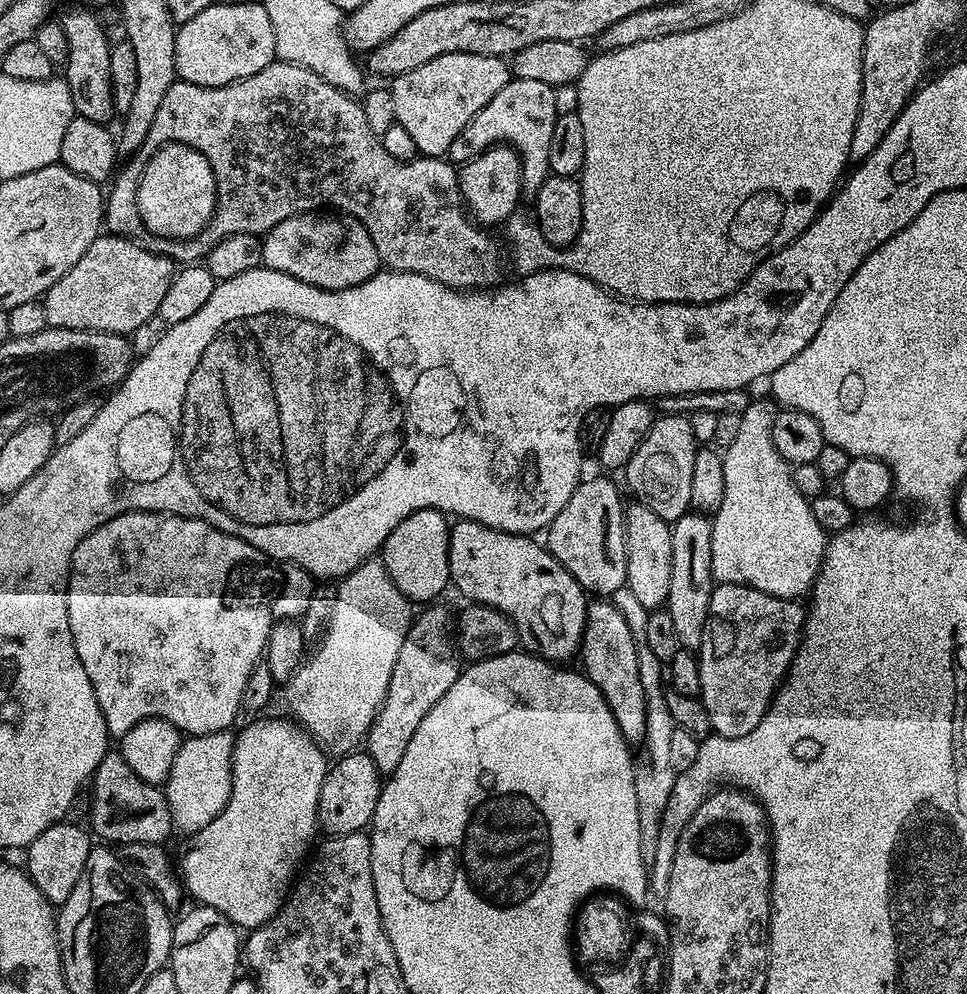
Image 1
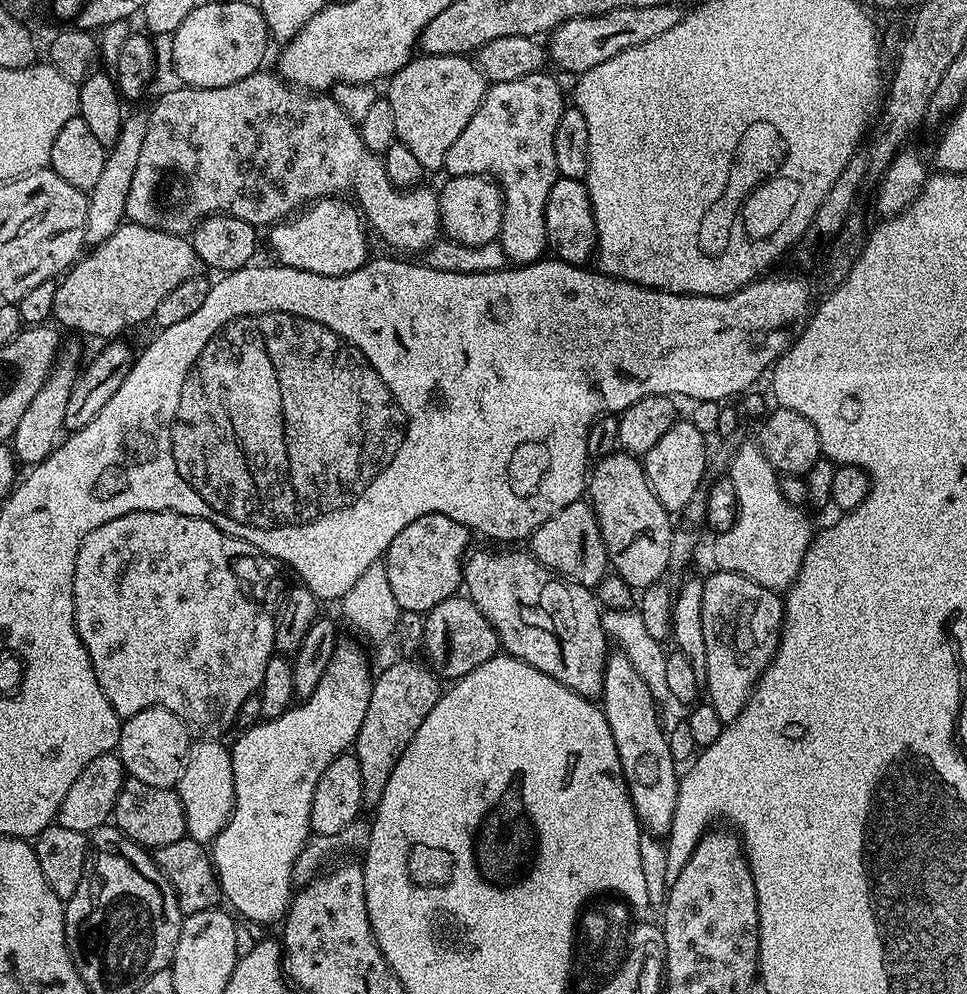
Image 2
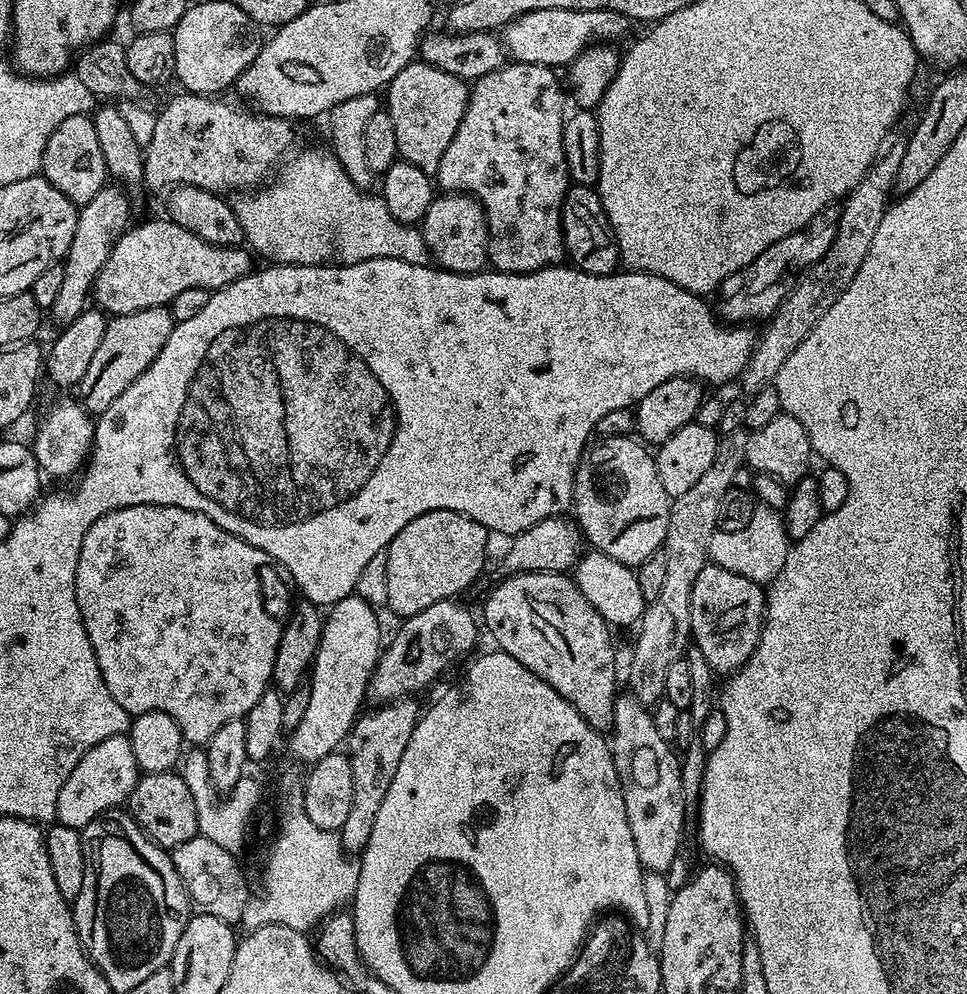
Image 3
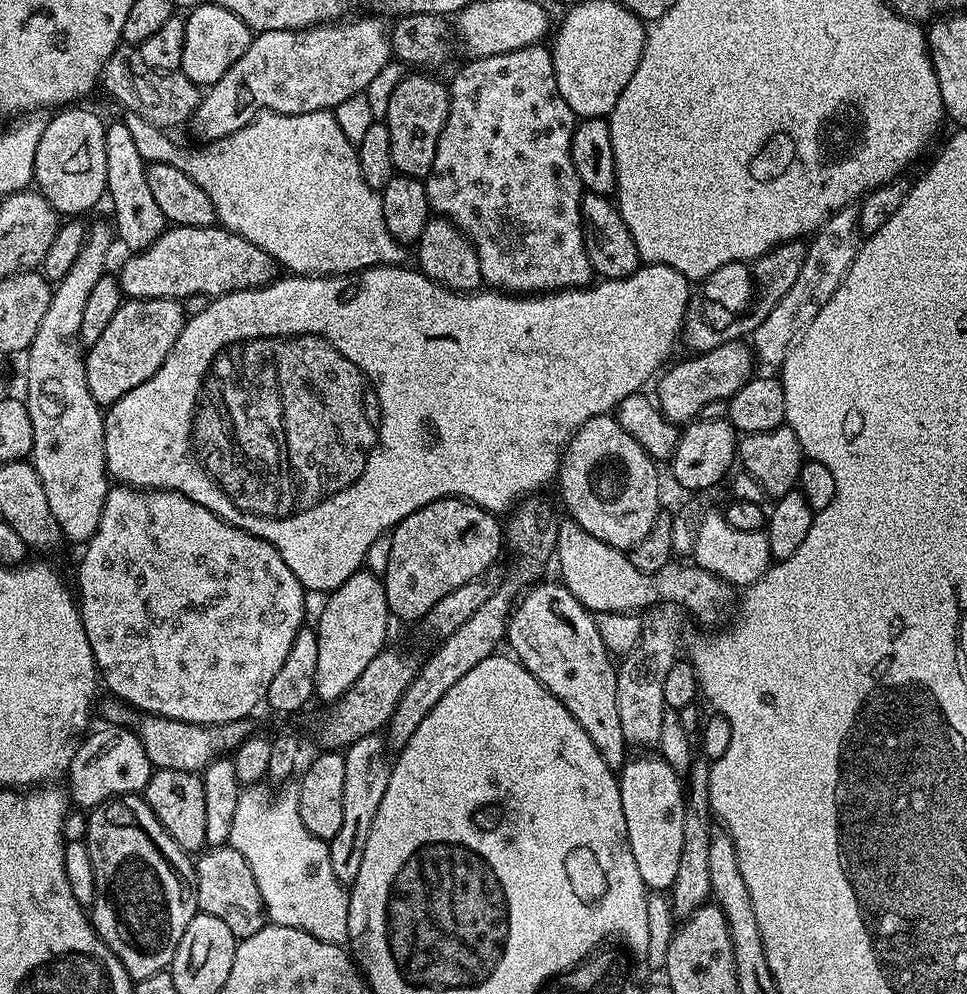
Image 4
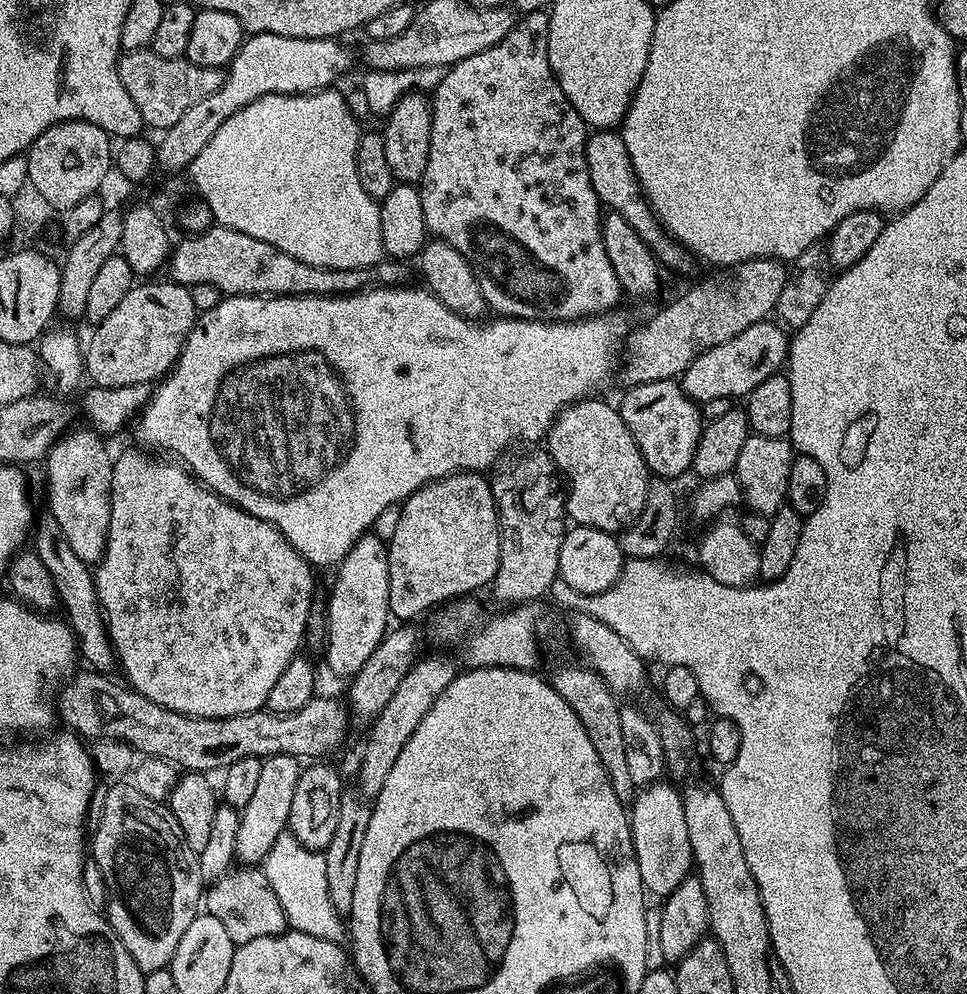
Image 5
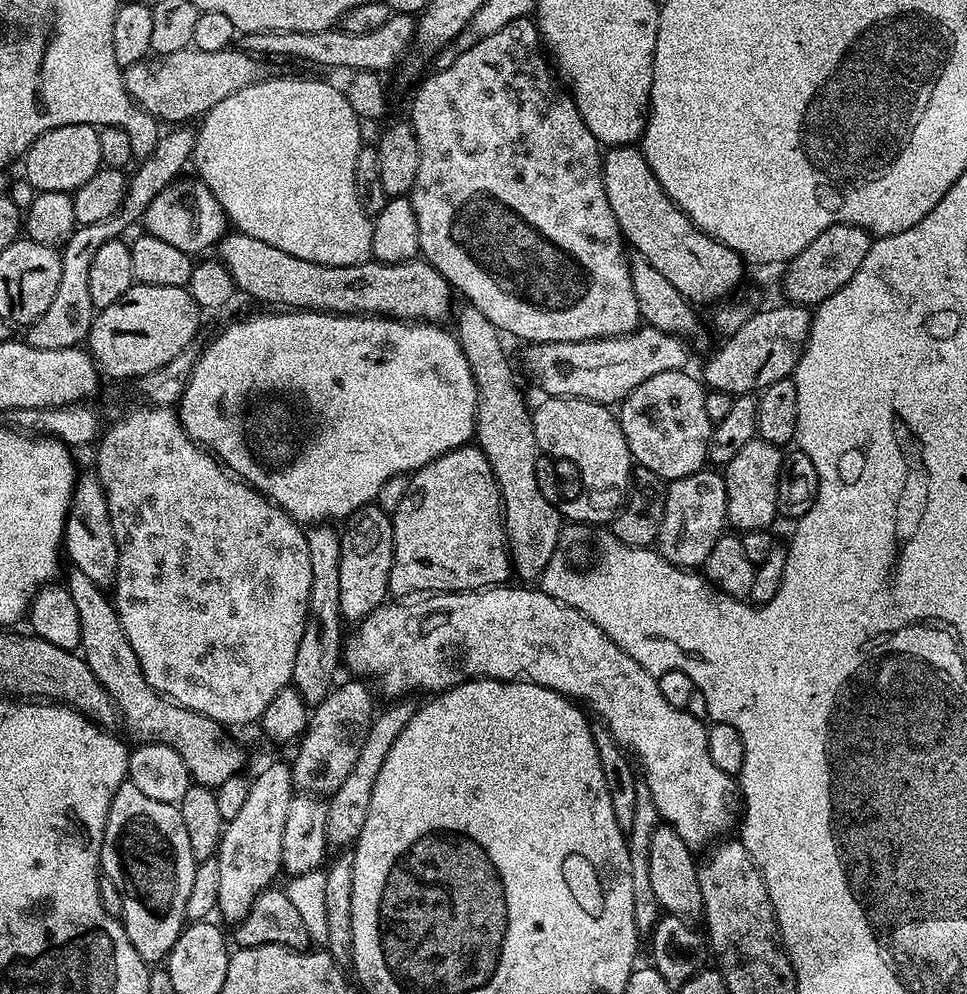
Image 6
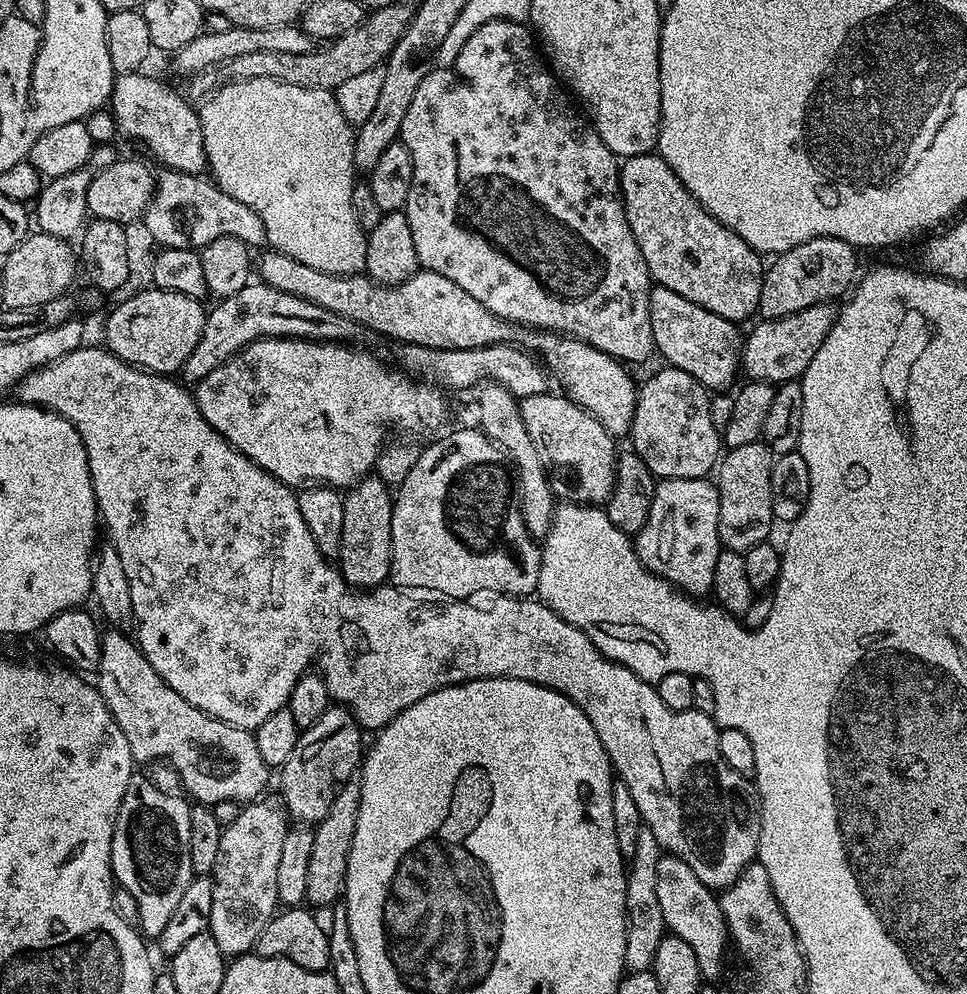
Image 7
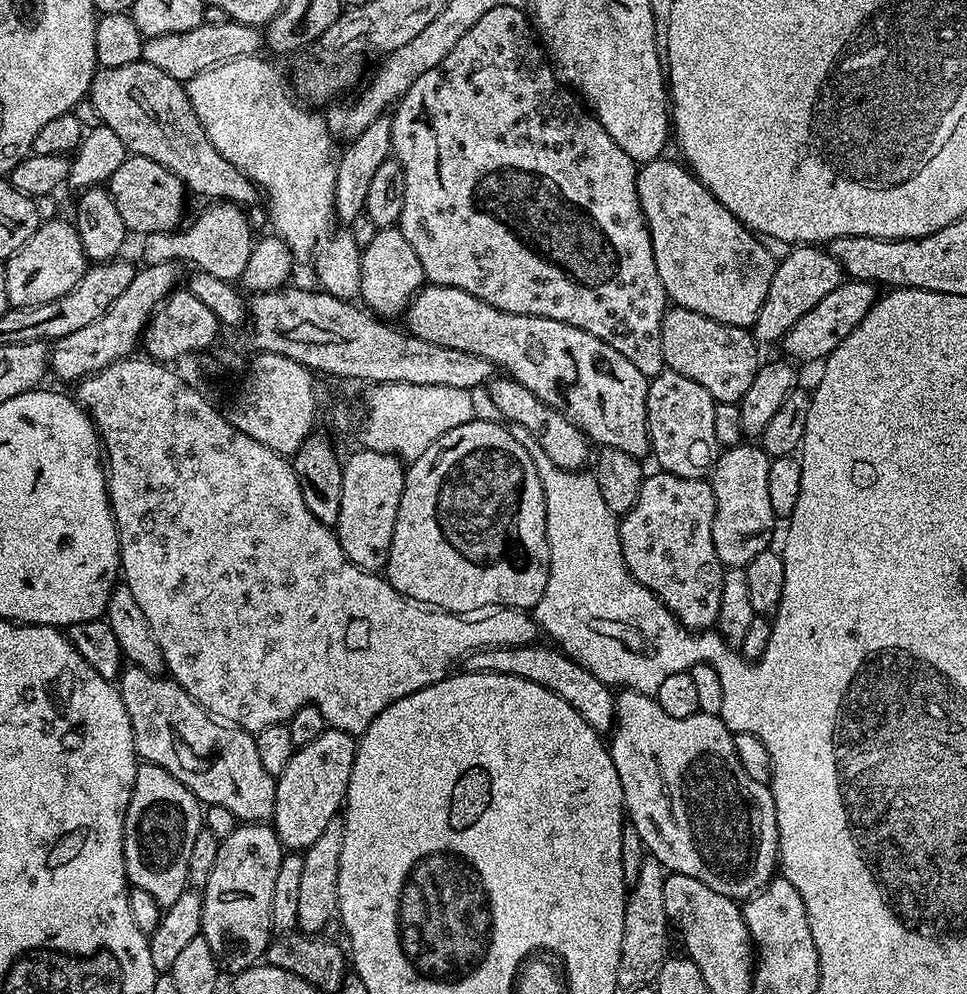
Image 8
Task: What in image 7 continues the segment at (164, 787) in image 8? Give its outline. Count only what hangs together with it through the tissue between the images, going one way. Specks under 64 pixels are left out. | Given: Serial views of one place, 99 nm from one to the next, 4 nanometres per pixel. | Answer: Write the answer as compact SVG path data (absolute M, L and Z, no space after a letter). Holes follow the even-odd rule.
M136 774L133 775L130 786L126 786L126 794L118 810L112 839L112 874L115 883L130 890L134 902L138 902L140 915L138 928L148 938L151 936L159 938L162 930L166 930L166 925L182 898L182 893L194 879L190 866L190 804L183 795L180 796L175 796L172 792L163 792L154 781Z

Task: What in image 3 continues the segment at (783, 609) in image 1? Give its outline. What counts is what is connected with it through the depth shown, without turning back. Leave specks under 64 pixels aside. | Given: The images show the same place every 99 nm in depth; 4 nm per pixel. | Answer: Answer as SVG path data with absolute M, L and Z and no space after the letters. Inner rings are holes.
M711 562L702 566L698 578L694 578L694 586L690 594L690 614L692 615L692 635L694 644L702 650L716 674L731 674L741 668L754 654L760 641L760 632L764 628L764 610L766 592L761 585L750 578L742 578L742 574L734 574L734 570L726 570Z

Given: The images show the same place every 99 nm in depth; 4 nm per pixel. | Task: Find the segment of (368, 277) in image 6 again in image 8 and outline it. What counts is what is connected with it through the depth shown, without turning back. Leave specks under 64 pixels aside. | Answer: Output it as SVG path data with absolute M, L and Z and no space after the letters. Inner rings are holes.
M428 284L413 296L406 309L408 316L407 331L422 338L426 342L434 342L434 346L450 346L450 350L466 350L466 354L478 354L478 358L486 358L497 369L503 370L513 380L517 380L530 394L534 394L542 402L556 406L560 400L560 360L572 360L572 368L576 373L572 376L572 385L564 396L563 407L566 415L593 445L623 450L637 458L649 455L652 440L648 436L648 397L649 377L614 350L602 338L594 338L586 330L578 326L570 326L566 322L558 322L554 318L538 318L526 314L510 314L506 310L498 310L482 298L474 298L474 294L466 294L466 290L458 290L450 286Z

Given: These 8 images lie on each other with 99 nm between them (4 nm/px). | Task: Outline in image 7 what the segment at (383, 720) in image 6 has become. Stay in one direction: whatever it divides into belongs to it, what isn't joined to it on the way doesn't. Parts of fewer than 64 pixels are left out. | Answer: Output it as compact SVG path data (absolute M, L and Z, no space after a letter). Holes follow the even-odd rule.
M359 783L341 784L336 791L334 802L330 802L330 810L326 810L326 818L322 818L320 823L315 825L314 847L306 877L306 901L313 909L335 905L343 897L350 846L354 846L354 826L358 826L359 805Z

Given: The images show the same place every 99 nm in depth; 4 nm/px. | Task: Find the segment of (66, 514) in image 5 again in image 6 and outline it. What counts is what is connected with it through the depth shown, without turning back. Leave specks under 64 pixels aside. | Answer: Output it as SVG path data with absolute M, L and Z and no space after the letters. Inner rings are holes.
M95 471L77 475L76 489L72 492L72 504L68 508L68 521L64 527L63 551L72 568L82 570L94 586L111 589L118 574L118 542L114 538L114 526L110 522L110 510L104 488Z

